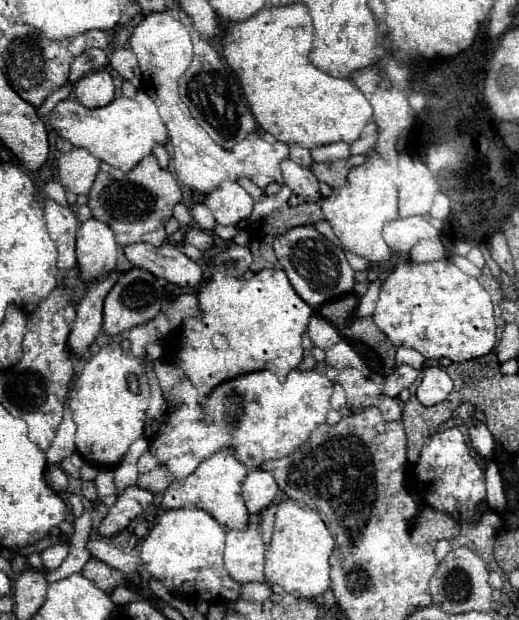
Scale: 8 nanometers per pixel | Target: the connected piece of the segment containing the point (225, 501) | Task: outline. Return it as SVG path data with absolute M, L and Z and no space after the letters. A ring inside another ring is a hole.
M215 451L207 461L203 461L193 475L189 475L181 483L181 493L185 499L185 505L197 505L201 509L207 509L217 521L225 523L227 527L243 527L247 521L247 511L241 499L241 485L243 479L249 475L249 469L231 455L231 451Z

